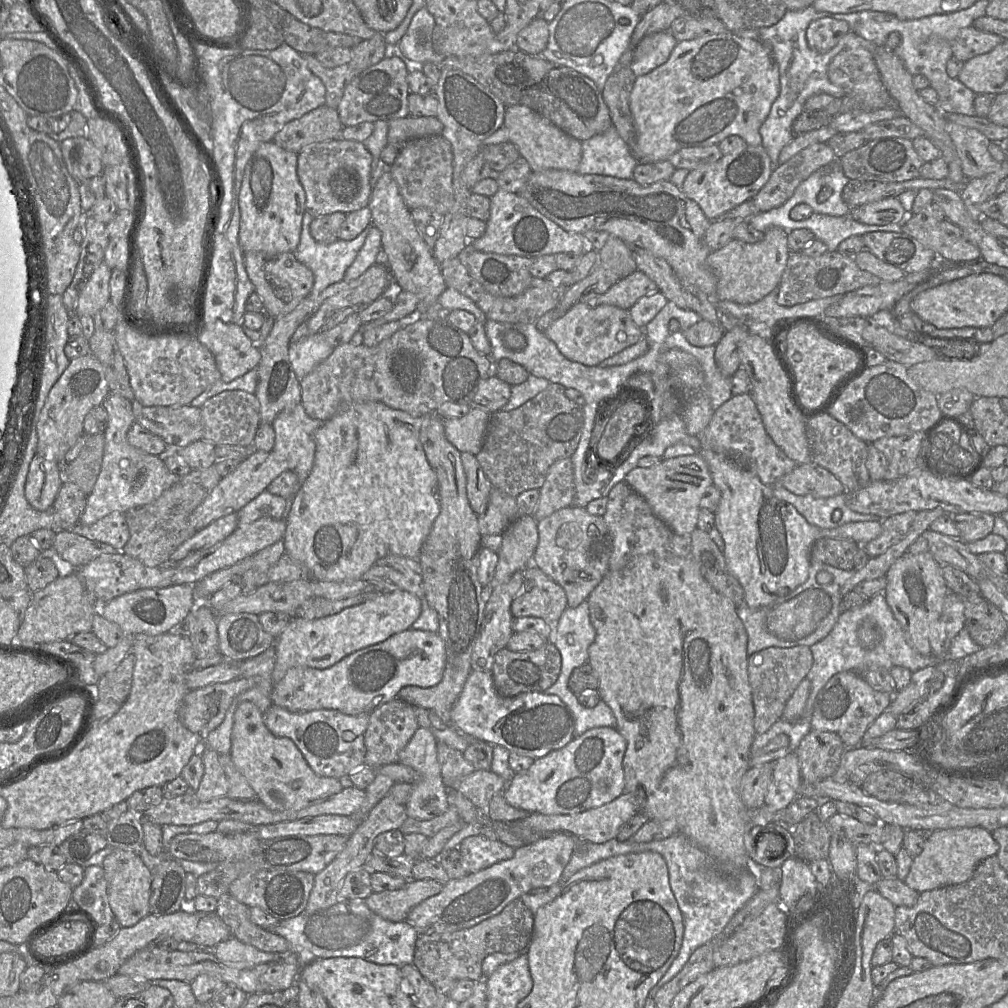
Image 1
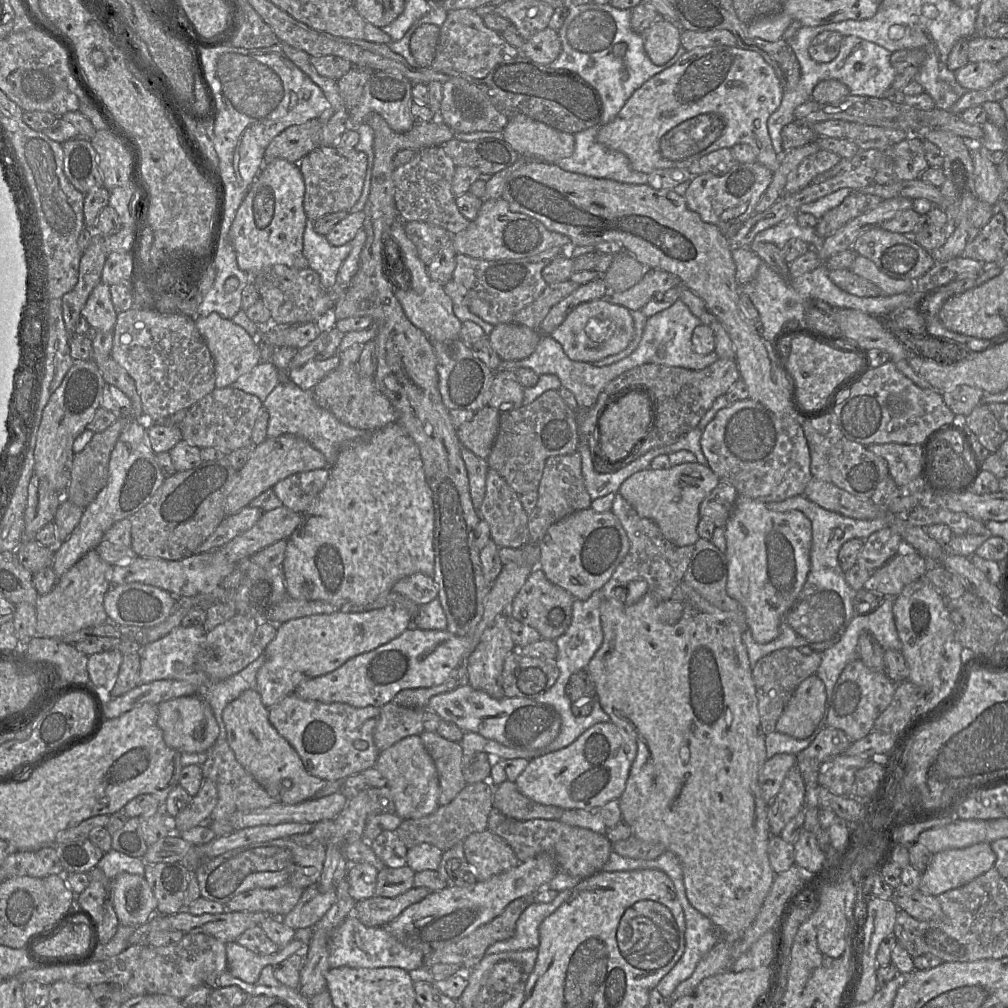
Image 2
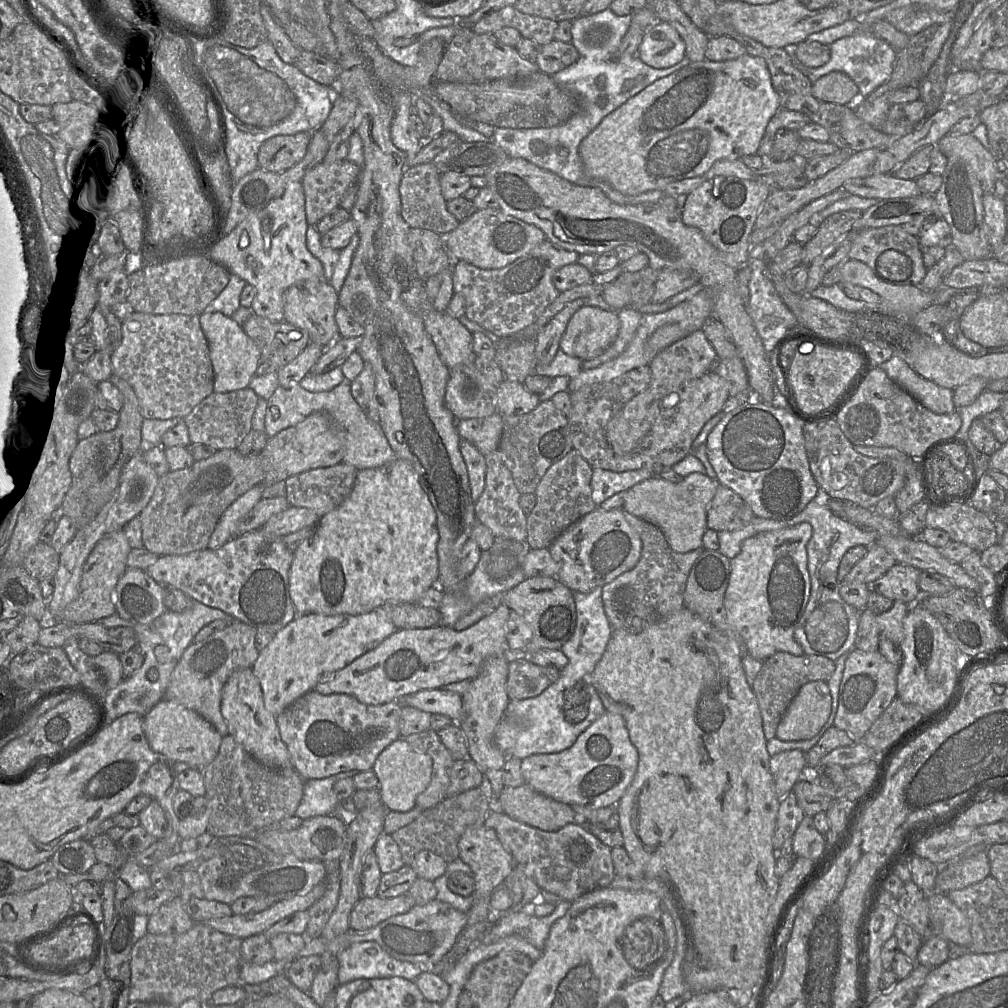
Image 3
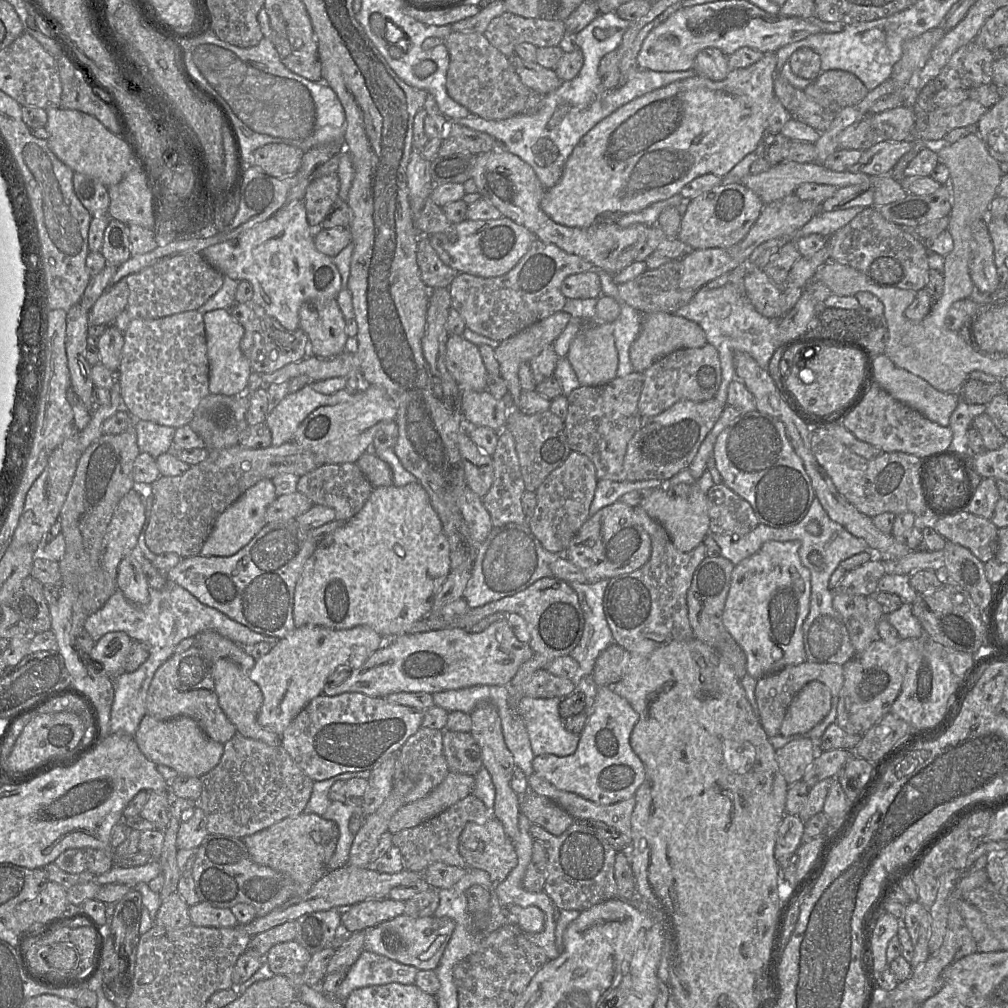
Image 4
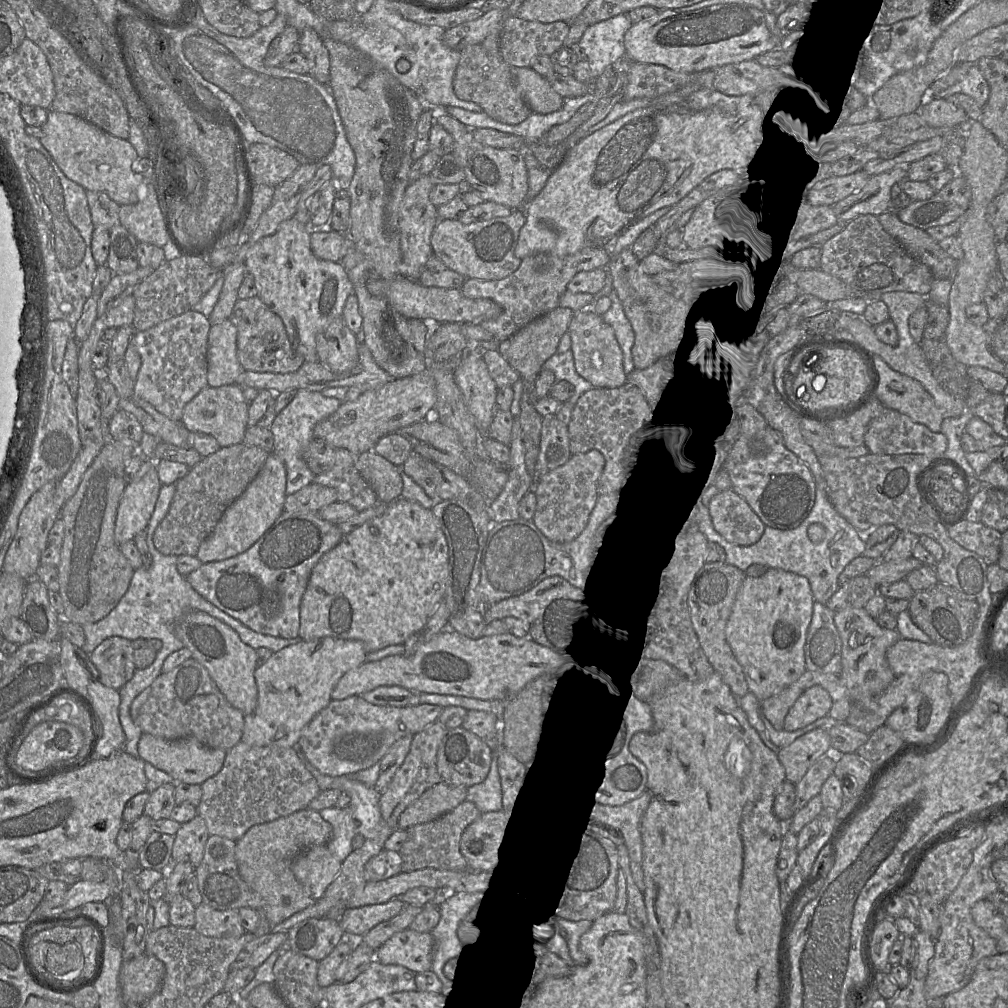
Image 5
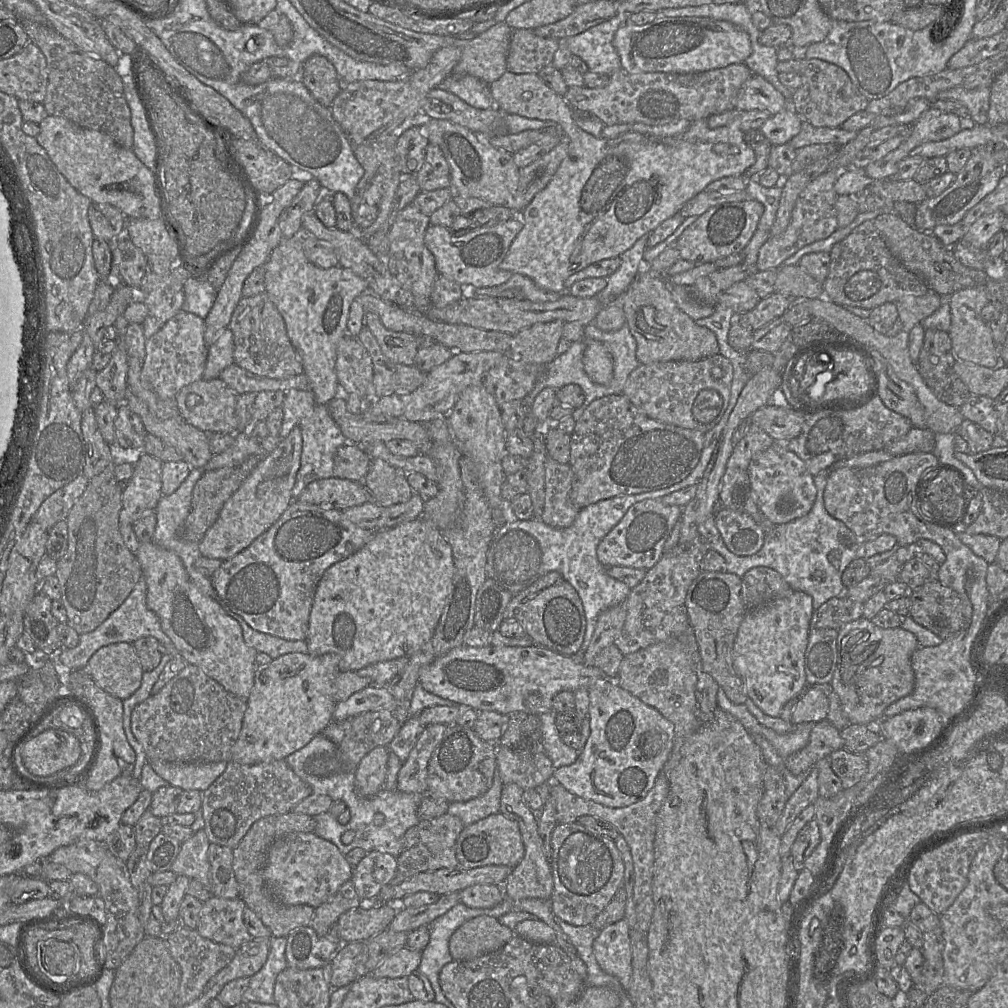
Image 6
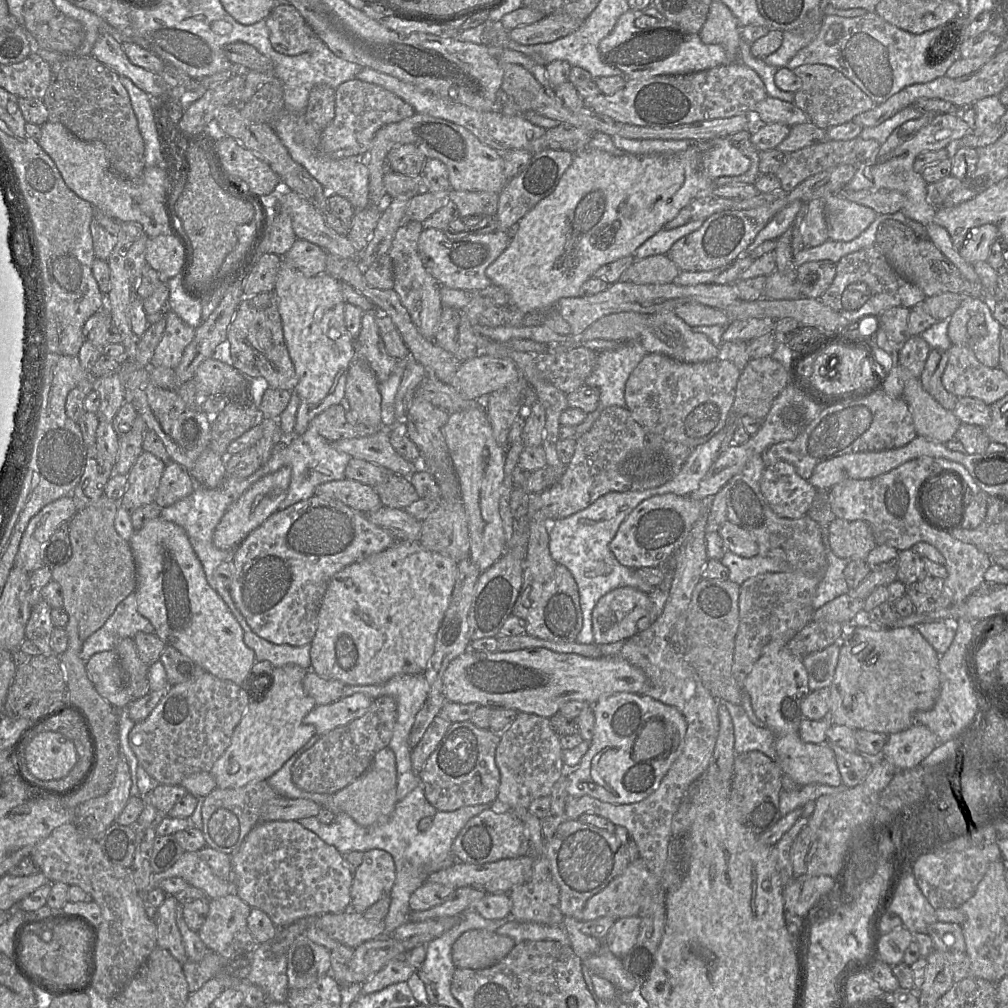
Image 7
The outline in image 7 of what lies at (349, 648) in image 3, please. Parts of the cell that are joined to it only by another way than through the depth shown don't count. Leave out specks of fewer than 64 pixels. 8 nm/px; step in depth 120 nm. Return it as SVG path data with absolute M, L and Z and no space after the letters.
M296 664L274 668L270 677L273 679L272 684L260 698L254 697L250 700L239 724L234 729L230 745L210 771L215 779L216 787L220 789L240 788L250 783L268 780L316 734L315 726L304 722L305 716L317 706L315 700L307 694L303 687L303 679L307 672L308 670Z

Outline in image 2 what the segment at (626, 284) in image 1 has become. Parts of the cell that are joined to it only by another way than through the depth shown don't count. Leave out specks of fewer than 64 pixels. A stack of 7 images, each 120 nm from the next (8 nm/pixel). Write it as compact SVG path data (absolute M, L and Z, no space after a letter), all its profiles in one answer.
M646 268L643 278L633 287L623 292L608 292L603 299L629 311L641 310L655 295L681 284L682 281L675 274Z

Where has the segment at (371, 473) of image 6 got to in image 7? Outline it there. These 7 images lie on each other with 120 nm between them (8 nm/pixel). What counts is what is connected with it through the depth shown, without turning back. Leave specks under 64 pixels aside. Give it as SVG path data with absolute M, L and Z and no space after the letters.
M393 473L389 479L375 487L383 506L394 509L405 509L420 497L411 484L409 476Z

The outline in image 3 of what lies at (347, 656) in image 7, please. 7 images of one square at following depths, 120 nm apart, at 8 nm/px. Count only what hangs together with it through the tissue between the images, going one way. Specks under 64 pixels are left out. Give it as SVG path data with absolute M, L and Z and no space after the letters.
M397 458L379 467L358 470L353 489L349 496L337 508L321 516L312 534L293 551L293 560L289 571L289 594L297 614L360 615L374 611L385 604L418 602L419 598L427 589L438 585L438 540L439 532L435 509L420 484L417 471L410 462Z

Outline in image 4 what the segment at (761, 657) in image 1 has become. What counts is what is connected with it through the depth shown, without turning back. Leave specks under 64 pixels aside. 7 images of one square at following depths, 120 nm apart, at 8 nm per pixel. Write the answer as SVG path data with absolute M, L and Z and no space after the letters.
M805 661L798 665L787 666L759 678L755 687L758 718L768 738L780 735L780 727L786 711L796 694L809 682L818 681L828 687L832 696L837 697L844 684L843 666L834 663L814 663Z

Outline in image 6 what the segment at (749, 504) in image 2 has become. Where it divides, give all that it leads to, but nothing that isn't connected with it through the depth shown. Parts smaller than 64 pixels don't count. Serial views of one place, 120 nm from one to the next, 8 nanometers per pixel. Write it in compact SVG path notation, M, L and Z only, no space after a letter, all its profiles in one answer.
M794 590L790 596L747 611L741 622L732 652L734 667L744 683L748 698L766 715L779 717L782 707L807 689L805 652L813 612L812 597L805 592Z

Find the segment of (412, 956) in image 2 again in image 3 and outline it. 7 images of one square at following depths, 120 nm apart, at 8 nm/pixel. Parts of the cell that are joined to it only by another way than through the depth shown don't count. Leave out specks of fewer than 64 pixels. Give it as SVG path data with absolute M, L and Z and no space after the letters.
M374 941L352 944L337 956L338 984L362 978L401 977L415 981L422 973L419 964L390 956Z

